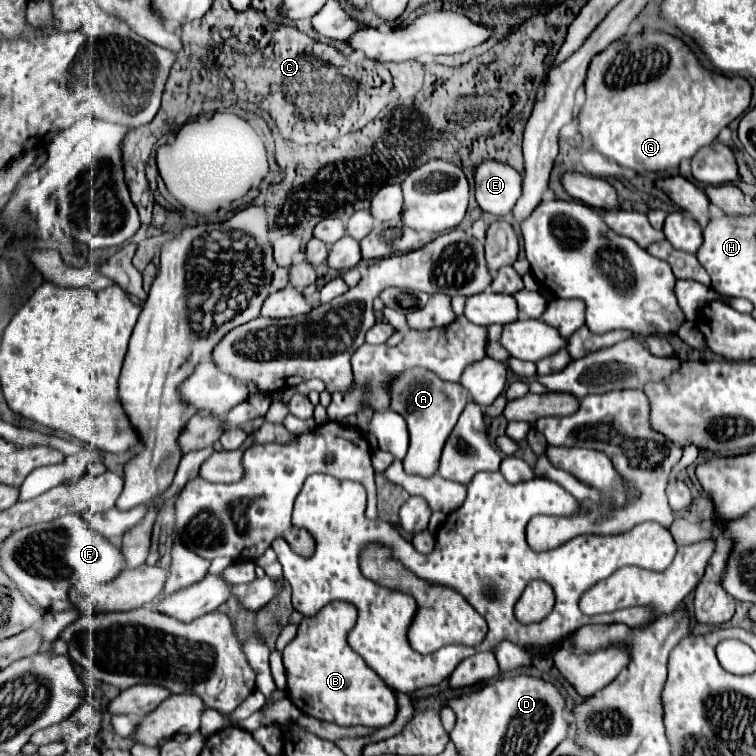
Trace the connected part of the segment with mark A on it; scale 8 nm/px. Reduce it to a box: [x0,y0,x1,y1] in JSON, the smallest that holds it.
[388,367,470,477]

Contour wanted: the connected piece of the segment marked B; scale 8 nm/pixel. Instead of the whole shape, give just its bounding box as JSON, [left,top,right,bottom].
[282,603,398,727]

